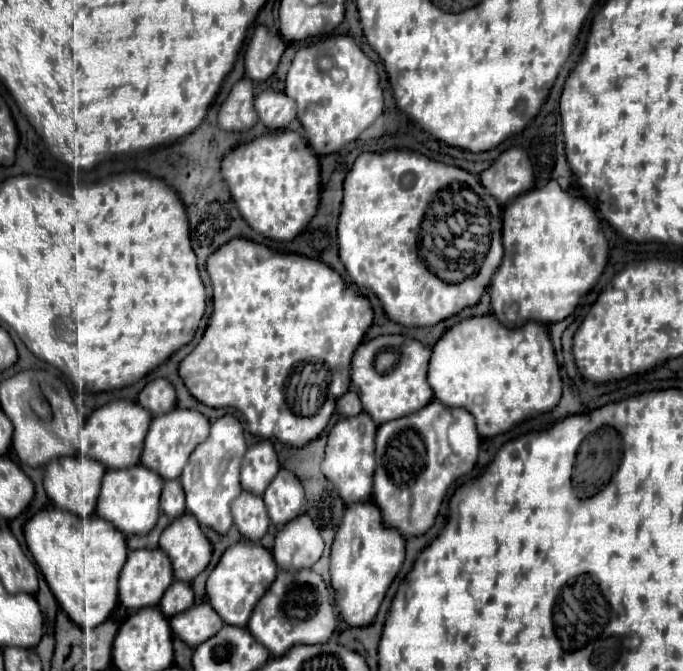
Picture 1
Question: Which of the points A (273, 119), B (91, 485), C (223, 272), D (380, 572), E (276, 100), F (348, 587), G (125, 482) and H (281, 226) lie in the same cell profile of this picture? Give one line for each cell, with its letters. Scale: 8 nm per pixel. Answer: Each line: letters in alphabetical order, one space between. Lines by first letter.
A E
B
C
D F
G
H

